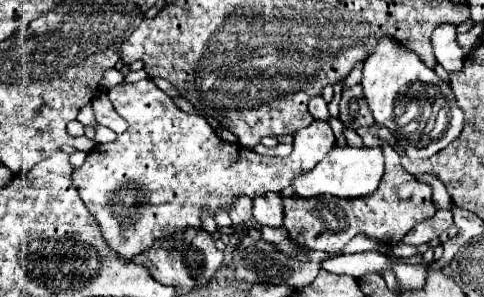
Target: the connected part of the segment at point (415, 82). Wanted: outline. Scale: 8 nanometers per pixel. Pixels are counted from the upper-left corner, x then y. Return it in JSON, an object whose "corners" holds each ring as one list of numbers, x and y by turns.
{"corners":[[388,35,380,39,376,51,364,63,362,89,374,121,390,129,410,159,432,157,464,129,464,111,460,111,450,85,426,67,416,53,408,53,402,43]]}

